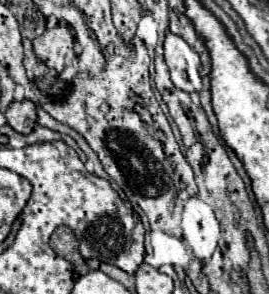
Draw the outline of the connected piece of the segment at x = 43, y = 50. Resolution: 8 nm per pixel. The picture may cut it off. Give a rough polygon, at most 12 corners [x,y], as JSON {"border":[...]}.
{"border":[[65,24],[45,30],[33,50],[61,72],[77,60],[75,40]]}

